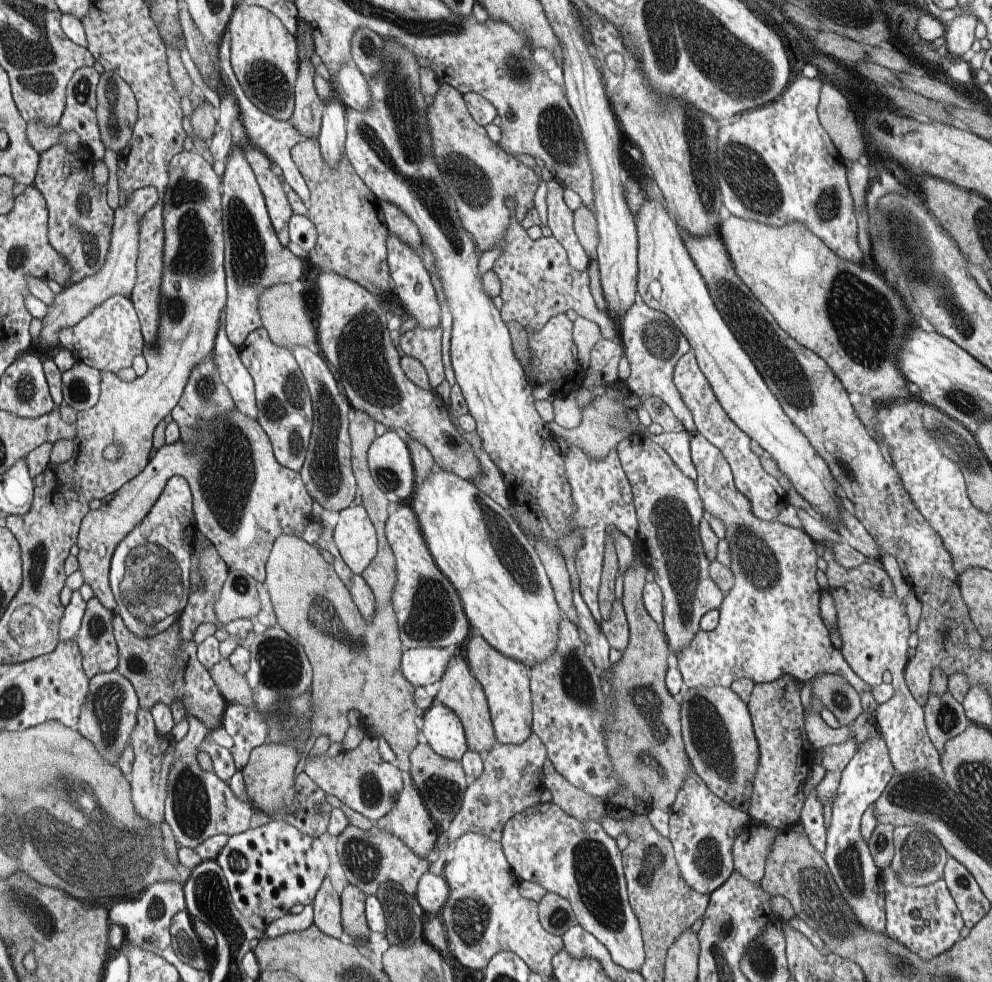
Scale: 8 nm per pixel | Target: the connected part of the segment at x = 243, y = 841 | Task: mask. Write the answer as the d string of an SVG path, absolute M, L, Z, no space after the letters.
M273 820L270 823L232 835L216 860L222 867L224 878L228 883L228 892L234 906L244 915L248 924L256 930L264 932L273 920L285 917L296 904L312 905L319 889L322 888L328 874L328 854L316 837L300 832L293 824Z

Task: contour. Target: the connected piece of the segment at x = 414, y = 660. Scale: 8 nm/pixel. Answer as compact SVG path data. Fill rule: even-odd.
M445 647L405 649L402 658L403 675L415 687L434 684L441 680L453 657Z

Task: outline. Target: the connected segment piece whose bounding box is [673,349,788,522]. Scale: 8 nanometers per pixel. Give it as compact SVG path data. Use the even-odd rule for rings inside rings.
M692 349L676 361L673 381L692 415L696 432L703 434L714 446L723 451L734 472L735 486L750 500L752 512L764 521L776 521L778 513L788 506L787 492L782 489L778 480L766 473L760 465L759 457L750 448L751 438L732 422L727 411L723 409Z

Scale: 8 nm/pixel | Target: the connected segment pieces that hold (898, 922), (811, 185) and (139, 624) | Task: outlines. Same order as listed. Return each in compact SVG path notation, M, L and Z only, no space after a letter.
M891 866L881 874L885 888L885 932L888 937L925 961L948 952L961 939L960 930L965 924L944 879L928 886L915 887L902 883Z
M798 75L798 77L794 79L794 82L792 82L792 84L788 86L788 88L784 90L784 92L780 94L776 100L758 109L744 111L738 122L734 122L733 124L728 124L726 126L720 126L717 144L717 172L719 176L721 199L723 205L728 208L732 215L765 225L770 225L771 227L783 227L784 225L794 221L803 222L807 226L807 229L810 229L817 237L820 237L820 240L840 258L843 258L845 261L858 263L862 261L863 252L860 250L857 243L857 232L859 226L854 210L851 190L849 189L845 160L838 152L838 149L834 146L834 143L831 142L830 136L828 136L826 130L823 129L823 126L819 121L819 116L817 115L822 85L823 80L820 76L810 79L808 77Z
M174 476L164 485L159 500L152 505L144 520L136 525L122 541L111 558L110 583L118 605L114 612L123 618L124 624L132 634L145 639L164 632L176 624L178 616L186 608L190 592L191 570L190 552L194 536L198 534L195 521L194 494L191 485L183 476Z

